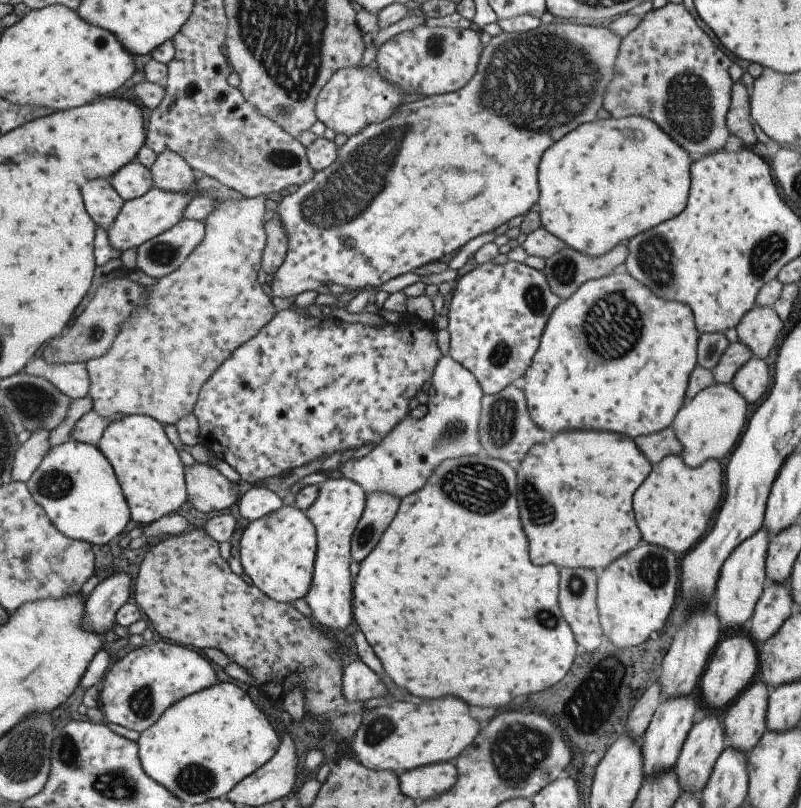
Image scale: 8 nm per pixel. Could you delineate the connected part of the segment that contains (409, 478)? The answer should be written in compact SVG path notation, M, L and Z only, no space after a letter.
M442 355L436 362L434 371L430 376L435 394L427 398L427 411L419 419L411 419L406 416L398 422L378 445L375 445L369 453L358 460L348 460L343 466L336 470L323 472L327 477L343 476L356 482L365 494L367 493L389 493L398 499L419 490L429 475L445 458L457 458L461 454L477 454L481 450L477 434L480 417L480 400L484 395L475 377L463 368L458 362L451 360L451 357Z

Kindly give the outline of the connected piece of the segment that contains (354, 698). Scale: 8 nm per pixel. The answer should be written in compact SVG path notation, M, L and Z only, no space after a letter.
M360 660L342 668L341 696L347 702L364 702L371 698L388 697L388 691L381 678Z

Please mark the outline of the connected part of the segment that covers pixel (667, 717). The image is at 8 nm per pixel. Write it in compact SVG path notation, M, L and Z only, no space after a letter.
M697 691L687 696L675 696L675 698L662 698L655 713L640 739L641 756L643 756L643 777L653 776L659 772L665 772L673 768L679 756L681 746L686 735L693 727L693 715L698 703Z

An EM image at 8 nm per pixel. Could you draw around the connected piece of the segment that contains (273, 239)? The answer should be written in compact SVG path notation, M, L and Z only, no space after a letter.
M279 218L263 224L265 228L265 247L260 257L260 268L267 275L273 275L283 262L287 250L287 237Z

